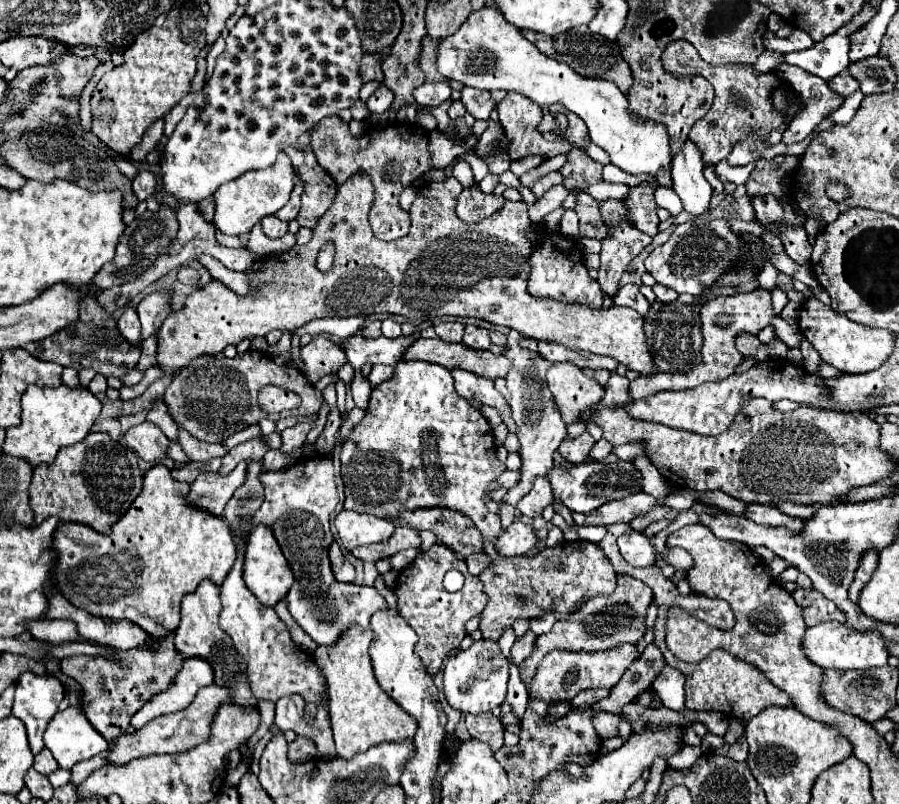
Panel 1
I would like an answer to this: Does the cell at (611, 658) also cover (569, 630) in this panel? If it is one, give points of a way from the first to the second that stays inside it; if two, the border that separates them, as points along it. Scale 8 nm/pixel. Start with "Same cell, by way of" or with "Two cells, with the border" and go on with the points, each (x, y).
Two cells, with the border (525, 684), (531, 681), (538, 668), (538, 663), (550, 651), (598, 652), (613, 649), (624, 643), (635, 644)

